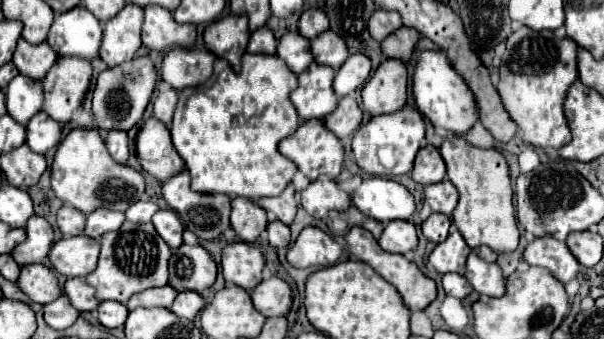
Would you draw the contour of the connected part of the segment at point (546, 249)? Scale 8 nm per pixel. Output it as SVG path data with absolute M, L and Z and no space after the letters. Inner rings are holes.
M551 236L535 238L523 252L523 258L529 266L547 268L561 284L579 276L579 262L571 254L565 242L555 242Z

